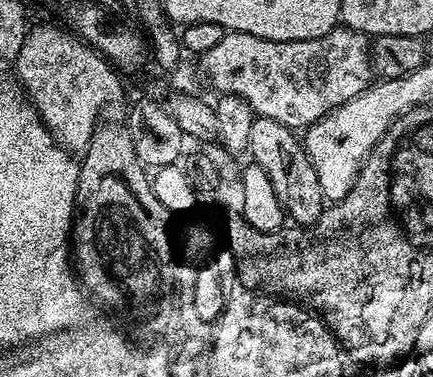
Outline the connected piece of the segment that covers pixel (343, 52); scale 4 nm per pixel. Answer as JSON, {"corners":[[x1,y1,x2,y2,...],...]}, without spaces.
{"corners":[[344,25,334,27,322,39,290,43,226,31,219,45,211,45,200,56,201,71,217,93,238,95,247,101,254,116,304,129,371,86,375,72,369,59,370,46,370,36]]}

